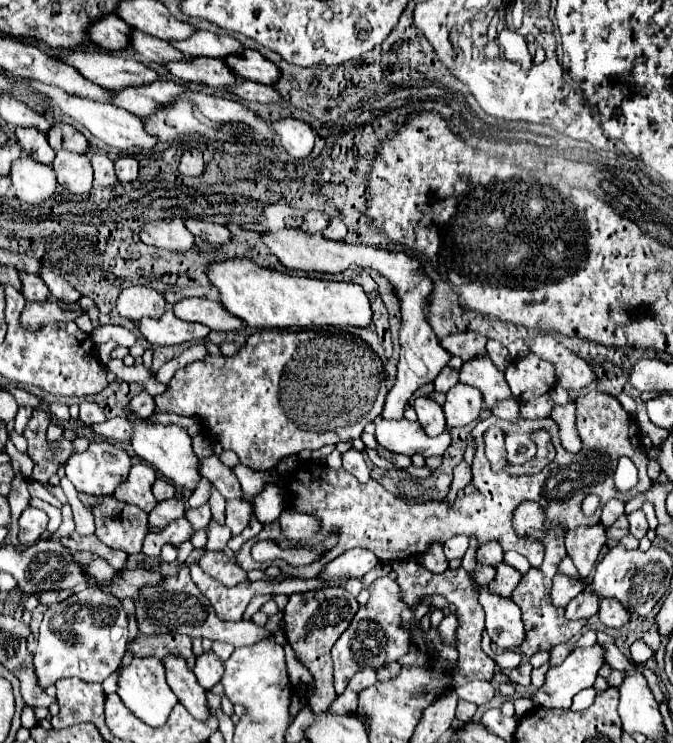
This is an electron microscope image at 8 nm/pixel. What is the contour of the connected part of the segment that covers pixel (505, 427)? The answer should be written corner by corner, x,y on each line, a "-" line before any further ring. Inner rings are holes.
591,391
591,393
587,393
587,395
581,395
581,397
575,401
575,405
577,405
577,431
579,431
579,437
581,437
581,441
583,441
583,451
581,451
579,455
569,455
569,453
561,447
559,437
557,437
557,423
555,423
553,419
529,420
521,418
519,423
513,425
513,423
509,421
497,419
491,415
491,417
479,421
479,423
475,425
475,429
471,431
471,437
473,437
473,443
475,443
472,474
473,480
477,480
477,485
475,485
475,491
473,491
471,495
465,495
465,497
457,499
453,505
449,505
447,501
429,501
429,503
421,503
421,505
407,505
403,499
399,499
399,497
395,497
393,493
389,493
389,491
387,491
383,485
379,485
377,481
371,479
369,483
363,485
363,483
359,483
351,473
347,473
345,469
329,469
329,467
323,465
323,469
321,469
319,473
315,473
315,475
319,475
319,479
313,479
313,473
309,473
307,469
299,469
299,471
297,471
297,477
299,477
299,479
293,479
291,485
289,485
289,491
293,493
295,509
313,513
313,515
317,515
317,517
321,519
321,529
315,536
315,539
323,541
328,537
331,531
337,531
337,537
339,537
337,545
335,545
333,549
329,549
327,553
323,553
321,559
313,561
311,565
305,565
305,567
291,567
291,565
289,565
287,561
283,561
283,559
273,561
273,563
257,563
257,561
253,561
249,549
251,549
251,545
259,539
259,537
255,537
255,539
247,541
247,543
241,547
241,551
237,553
239,565
241,565
245,571
253,571
253,569
265,571
269,565
277,565
277,567
283,571
283,575
293,575
293,577
311,579
311,577
315,577
315,575
323,569
325,563
329,563
331,559
339,557
341,553
345,553
347,549
353,549
353,547
369,549
369,551
373,551
373,553
377,555
379,561
391,563
391,561
401,561
401,559
409,559
409,557
413,557
413,555
417,555
417,553
423,553
423,551
427,551
427,549
431,547
431,543
435,543
435,541
445,543
447,539
451,539
451,537
455,537
455,535
467,535
467,537
475,537
475,539
477,539
477,547
481,547
481,545
485,545
485,543
489,543
489,541
493,541
493,539
495,539
495,541
501,541
503,551
517,551
517,553
521,553
523,557
527,557
529,563
531,563
533,567
539,567
539,565
543,563
543,545
541,545
539,541
533,541
533,539
519,539
519,537
513,533
513,527
511,527
511,513
513,513
513,509
515,509
523,499
539,501
543,507
547,507
544,508
547,513
547,519
549,519
553,525
563,525
564,531
567,533
569,529
573,529
573,527
577,527
577,525
597,525
597,523
601,521
601,509
599,509
593,517
583,517
583,513
581,513
581,501
583,501
583,497
585,497
587,493
597,493
597,495
601,497
601,505
605,505
605,503
607,503
609,499
613,499
613,497
617,497
617,499
621,499
623,503
627,503
627,501
631,501
633,497
637,497
637,495
649,491
651,485
653,485
653,481
647,477
647,461
649,461
649,459
647,459
647,455
643,453
643,449
641,449
639,427
635,425
635,419
633,419
629,413
625,413
625,409
619,405
619,401
617,401
613,395
599,393
599,391
-
495,419
499,422
499,427
506,436
505,447
509,464
524,464
535,456
536,445
532,441
531,435
539,431
539,429
545,429
545,431
549,431
549,435
551,435
551,443
553,443
553,447
555,447
555,451
557,451
553,463
549,463
539,475
509,477
507,473
495,473
494,483
494,475
487,475
487,469
491,469
491,467
489,467
489,461
487,461
485,455
483,455
483,433
485,433
487,427
495,425
-
522,446
526,448
525,453
517,453
517,449
-
621,455
629,457
629,459
637,465
637,469
639,469
639,483
637,483
635,489
629,491
629,493
619,493
619,491
615,491
613,479
611,479
611,477
613,477
613,469
615,469
615,459
619,459

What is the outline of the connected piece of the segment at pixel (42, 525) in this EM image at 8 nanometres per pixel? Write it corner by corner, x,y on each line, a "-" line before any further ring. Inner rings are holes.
27,507
19,517
19,541
21,543
35,543
47,529
47,515
41,509

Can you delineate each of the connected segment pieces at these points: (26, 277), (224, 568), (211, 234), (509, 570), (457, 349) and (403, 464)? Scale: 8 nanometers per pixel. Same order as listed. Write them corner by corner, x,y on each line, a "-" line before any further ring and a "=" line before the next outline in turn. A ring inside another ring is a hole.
19,273
21,275
21,281
23,281
23,297
27,301
47,301
47,297
51,297
49,289
45,289
41,277
37,275
29,275
29,273
=
205,553
199,561
199,567
213,579
221,581
225,587
235,587
247,581
247,573
229,561
225,553
=
187,219
185,225
195,235
195,239
211,243
211,245
225,245
225,241
229,241
229,237
233,237
231,231
223,225
205,223
205,221
197,221
197,219
=
505,563
497,567
497,577
487,585
491,593
497,593
499,597
511,597
513,589
517,587
517,581
521,581
521,573
=
467,331
467,333
457,333
451,337
445,337
441,341
441,347
455,357
461,357
463,361
471,361
473,357
485,357
487,349
487,337
479,335
475,331
=
377,447
377,453
379,453
379,457
387,459
389,463
393,463
393,467
395,467
395,469
407,469
407,467
411,465
411,459
409,459
407,455
399,455
399,453
391,453
391,451
383,449
383,447

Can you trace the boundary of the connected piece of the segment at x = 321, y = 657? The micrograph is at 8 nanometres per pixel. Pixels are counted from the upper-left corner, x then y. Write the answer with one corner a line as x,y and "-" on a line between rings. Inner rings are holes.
329,587
319,591
305,591
295,593
289,597
289,603
283,611
283,619
287,621
285,635
289,645
293,647
295,655
301,659
301,663
313,673
315,677
315,693
309,699
311,709
327,709
331,701
335,699
333,689
333,665
331,665
331,647
339,639
339,635
347,629
349,621
357,613
359,603
353,595
347,593
345,587

